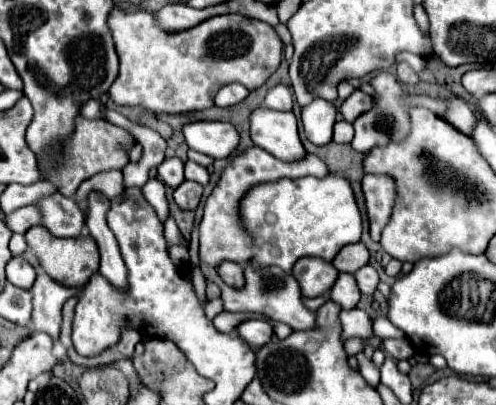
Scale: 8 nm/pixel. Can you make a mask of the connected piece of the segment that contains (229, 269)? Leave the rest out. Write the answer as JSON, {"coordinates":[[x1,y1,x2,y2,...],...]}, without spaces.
{"coordinates":[[222,261,222,265,218,265,218,273,224,279,224,283,228,283,230,287,242,287,244,285,244,269,238,263]]}

